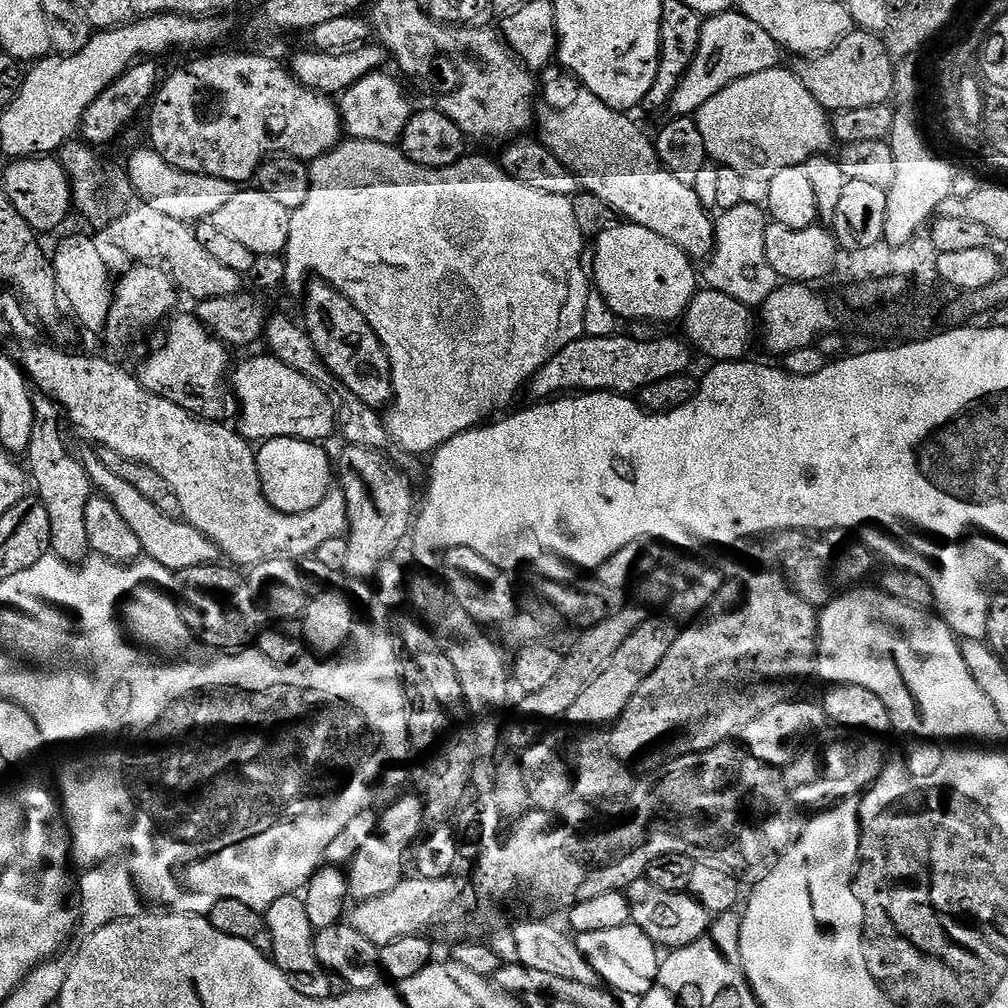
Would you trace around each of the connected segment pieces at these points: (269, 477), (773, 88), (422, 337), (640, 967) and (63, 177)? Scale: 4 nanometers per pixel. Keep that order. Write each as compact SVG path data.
M294 438L263 441L255 449L258 478L266 494L266 502L282 514L302 514L314 510L334 488L334 460L323 452L319 443Z
M787 67L762 70L762 74L750 74L750 78L738 78L738 82L730 82L726 90L714 94L706 106L697 110L694 117L698 131L706 142L709 161L719 167L738 170L750 179L768 180L778 170L786 170L790 166L802 166L811 156L818 156L833 147L834 137L829 113L806 90L795 71L787 72Z
M345 139L333 152L311 161L310 198L306 198L306 203L298 206L290 218L290 238L284 256L287 291L303 293L305 284L313 276L334 286L343 296L350 298L358 310L362 310L366 322L370 322L374 334L378 334L382 346L387 350L392 367L392 398L386 408L388 431L395 443L397 440L406 451L416 456L423 452L431 454L450 438L469 428L483 425L489 418L503 413L503 408L522 392L542 365L570 346L572 340L584 335L590 276L585 261L584 264L580 261L584 256L586 237L582 230L578 230L578 221L574 219L572 197L546 194L546 190L522 186L522 182L507 176L499 163L492 161L491 164L480 156L472 155L465 155L463 160L449 168L423 168L410 162L410 158L406 158L399 147Z
M634 923L617 926L615 930L582 932L575 937L575 942L578 950L586 958L586 962L594 966L601 981L621 997L645 996L658 978L662 959L658 946Z
M45 154L39 158L16 158L4 172L2 186L10 202L26 218L26 222L37 234L52 232L73 211L72 183L59 159Z

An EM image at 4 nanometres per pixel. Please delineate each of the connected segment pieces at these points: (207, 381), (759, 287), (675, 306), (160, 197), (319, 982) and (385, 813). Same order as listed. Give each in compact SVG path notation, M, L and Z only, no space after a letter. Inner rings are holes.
M182 312L167 321L164 341L145 358L138 379L146 390L174 402L174 406L182 406L191 416L209 422L223 421L228 400L230 404L230 349L195 314Z
M742 202L734 209L721 213L714 223L716 226L715 250L704 266L706 267L704 272L702 270L702 280L705 287L729 294L732 298L737 298L751 308L763 305L764 301L773 293L773 290L780 285L777 272L766 262L766 230L770 223L767 211L761 206Z
M627 222L617 223L615 228L606 230L600 236L595 237L596 253L590 256L590 272L594 277L595 291L606 298L610 310L621 321L624 320L676 320L683 317L684 311L690 306L692 297L698 291L698 272L694 267L693 261L678 246L666 242L654 230L646 230L637 224Z
M148 146L141 152L133 154L132 161L126 164L126 171L142 199L156 204L159 212L167 214L170 218L189 222L207 221L214 214L214 210L219 210L224 203L230 202L230 198L234 198L234 194L238 191L237 185L222 178L200 176L178 170L167 164Z
M296 894L278 898L278 902L266 909L266 919L272 939L270 958L278 966L278 970L282 970L286 982L290 982L290 986L294 986L298 994L306 994L306 998L324 1000L332 995L330 973L318 962L318 954L314 954L316 938L303 899Z
M401 794L379 813L376 833L362 846L362 850L352 860L347 869L348 894L353 901L361 902L390 894L400 880L405 879L404 863L409 863L414 845L421 839L420 831L426 821L426 809L419 795Z

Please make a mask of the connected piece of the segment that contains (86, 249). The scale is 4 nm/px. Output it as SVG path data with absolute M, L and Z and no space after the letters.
M70 234L64 237L52 252L55 274L58 278L61 297L70 304L81 326L92 334L107 331L110 306L114 295L112 273L101 259L93 235Z

